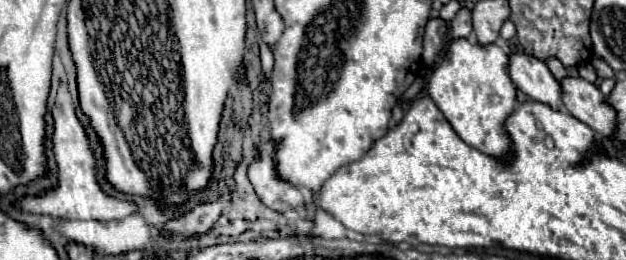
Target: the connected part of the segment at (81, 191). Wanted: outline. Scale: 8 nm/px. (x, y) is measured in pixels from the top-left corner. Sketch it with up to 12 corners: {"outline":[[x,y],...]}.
{"outline":[[64,83],[53,153],[60,185],[20,209],[62,219],[112,221],[134,203],[98,189],[94,155]]}

